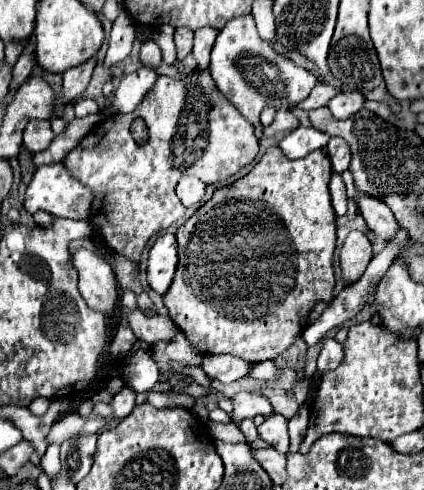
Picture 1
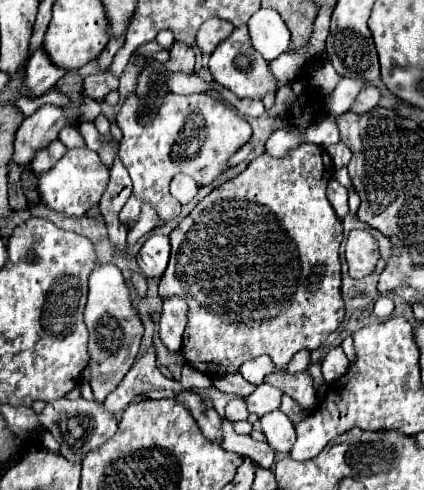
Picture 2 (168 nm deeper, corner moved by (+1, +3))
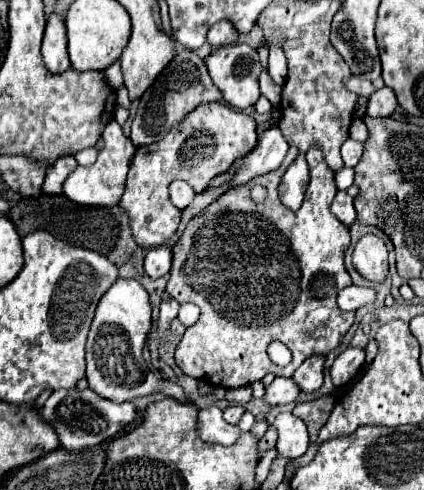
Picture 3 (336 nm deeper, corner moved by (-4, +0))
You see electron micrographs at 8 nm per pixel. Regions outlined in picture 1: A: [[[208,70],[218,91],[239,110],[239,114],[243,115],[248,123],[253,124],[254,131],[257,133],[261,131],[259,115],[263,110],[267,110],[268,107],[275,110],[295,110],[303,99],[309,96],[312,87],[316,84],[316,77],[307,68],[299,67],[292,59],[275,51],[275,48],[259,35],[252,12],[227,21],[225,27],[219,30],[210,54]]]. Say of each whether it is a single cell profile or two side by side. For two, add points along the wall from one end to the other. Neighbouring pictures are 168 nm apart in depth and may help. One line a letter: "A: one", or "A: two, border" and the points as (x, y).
A: one

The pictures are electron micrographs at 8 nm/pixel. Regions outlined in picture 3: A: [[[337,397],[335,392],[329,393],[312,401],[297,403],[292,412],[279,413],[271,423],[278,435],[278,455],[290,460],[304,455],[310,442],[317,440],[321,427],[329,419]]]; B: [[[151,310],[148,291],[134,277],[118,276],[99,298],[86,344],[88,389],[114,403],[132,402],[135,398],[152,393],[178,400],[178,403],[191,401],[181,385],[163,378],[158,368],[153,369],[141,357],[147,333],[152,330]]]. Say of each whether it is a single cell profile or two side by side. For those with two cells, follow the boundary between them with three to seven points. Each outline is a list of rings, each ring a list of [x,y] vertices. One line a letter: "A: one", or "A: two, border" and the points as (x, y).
A: two, border (292, 411), (306, 427), (310, 441)
B: one

